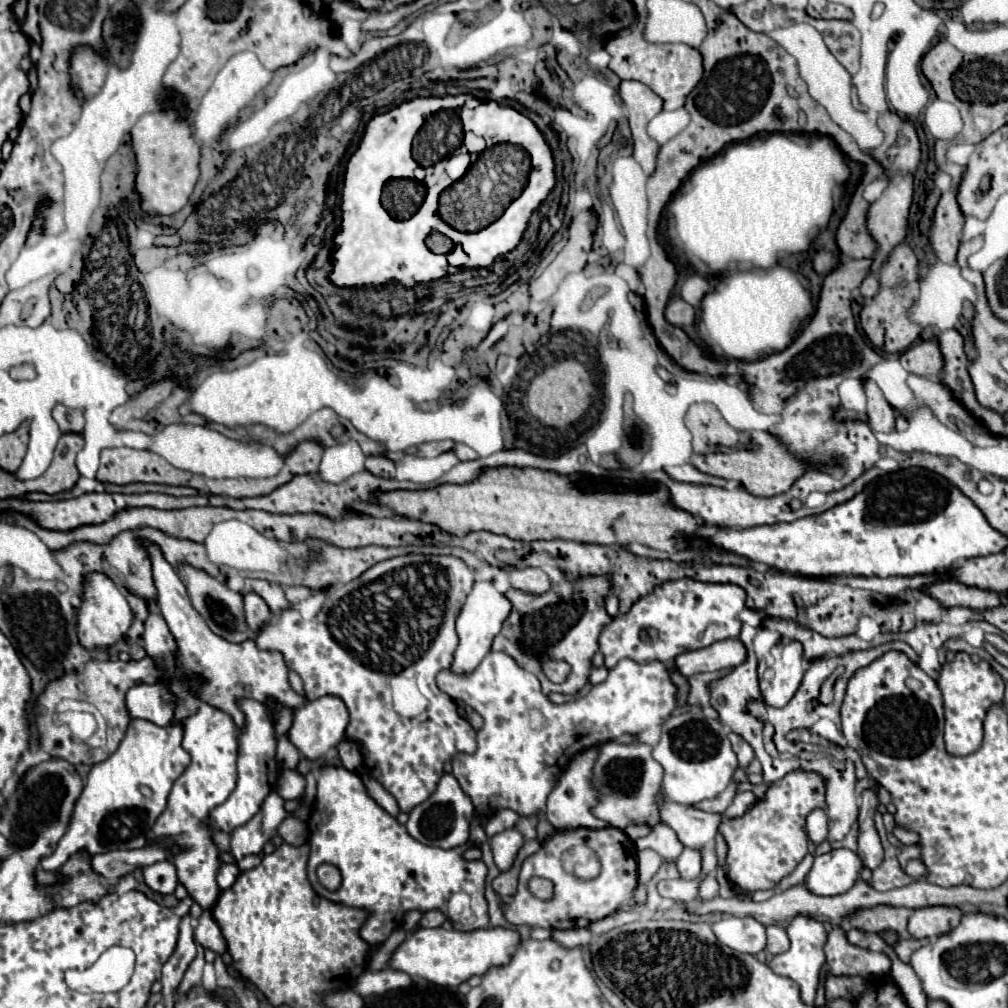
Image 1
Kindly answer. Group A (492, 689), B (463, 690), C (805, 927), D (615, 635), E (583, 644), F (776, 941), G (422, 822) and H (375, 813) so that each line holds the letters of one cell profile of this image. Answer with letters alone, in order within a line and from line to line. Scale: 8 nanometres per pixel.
A B
C
D
E
F
G
H

